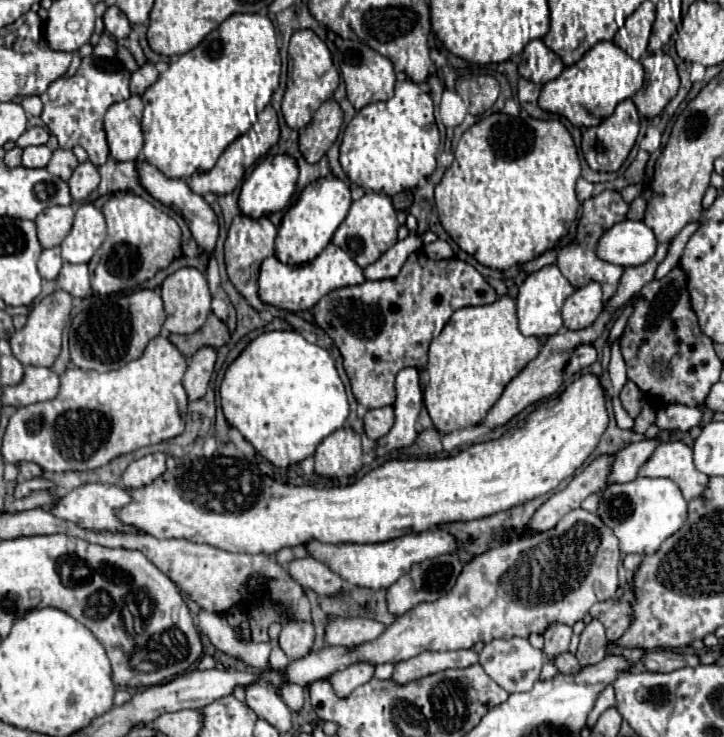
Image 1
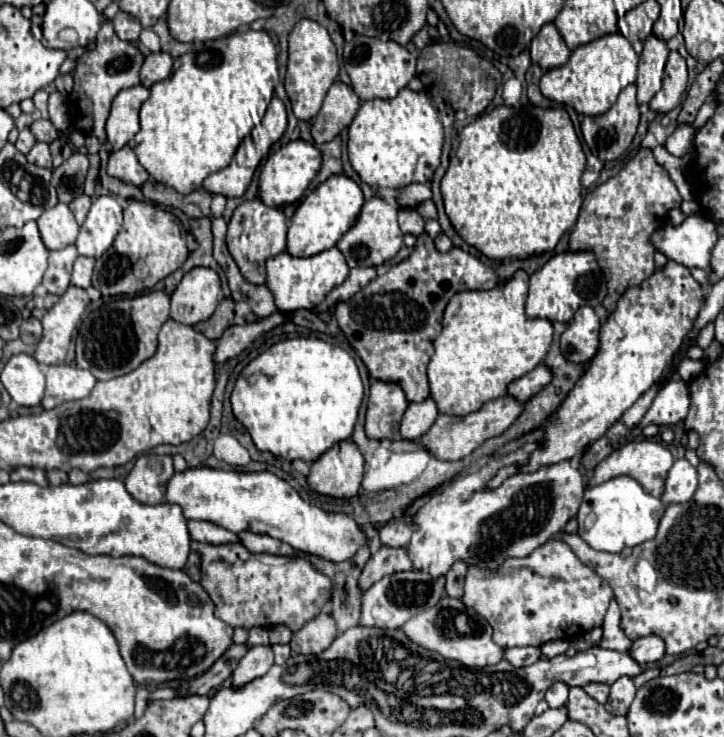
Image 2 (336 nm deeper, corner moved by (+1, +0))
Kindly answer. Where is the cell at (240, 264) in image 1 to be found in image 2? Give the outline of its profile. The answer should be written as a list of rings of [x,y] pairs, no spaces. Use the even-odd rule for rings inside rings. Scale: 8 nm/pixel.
[[[255,199],[255,201],[243,201],[233,211],[227,229],[227,249],[247,283],[265,285],[265,261],[285,251],[285,237],[287,237],[287,219],[281,209],[267,207],[261,199]]]

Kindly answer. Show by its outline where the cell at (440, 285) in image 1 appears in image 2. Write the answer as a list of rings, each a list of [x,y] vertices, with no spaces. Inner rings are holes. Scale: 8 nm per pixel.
[[[427,233],[419,235],[417,241],[421,243],[415,245],[405,261],[375,277],[351,299],[335,305],[339,329],[365,363],[369,375],[377,381],[397,383],[407,401],[429,397],[427,365],[433,355],[433,341],[441,333],[443,311],[449,299],[457,291],[493,289],[497,285],[495,271],[459,247],[439,253]]]

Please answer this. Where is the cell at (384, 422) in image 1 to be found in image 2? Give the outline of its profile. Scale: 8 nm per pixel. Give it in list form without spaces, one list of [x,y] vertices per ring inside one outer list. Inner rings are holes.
[[[375,381],[369,391],[365,413],[365,433],[369,439],[399,439],[399,423],[407,409],[401,387],[395,383]]]

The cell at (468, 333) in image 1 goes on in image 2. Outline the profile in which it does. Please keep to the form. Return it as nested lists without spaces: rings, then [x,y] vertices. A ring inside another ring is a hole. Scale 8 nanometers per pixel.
[[[517,271],[509,281],[503,281],[489,291],[461,291],[447,303],[443,331],[435,339],[435,355],[429,363],[431,399],[437,403],[439,413],[463,417],[479,411],[487,401],[505,395],[511,381],[523,377],[545,359],[553,339],[553,327],[547,319],[525,317],[527,281],[529,275],[525,271]]]

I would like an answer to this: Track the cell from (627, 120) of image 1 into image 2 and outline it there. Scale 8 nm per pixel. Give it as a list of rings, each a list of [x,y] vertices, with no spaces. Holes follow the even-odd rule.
[[[629,85],[619,93],[617,103],[607,113],[595,115],[595,117],[585,117],[581,121],[581,135],[583,135],[585,145],[589,147],[589,151],[597,159],[615,161],[631,145],[631,141],[637,133],[637,125],[639,125],[639,103],[637,103],[637,97],[635,97],[635,85]]]

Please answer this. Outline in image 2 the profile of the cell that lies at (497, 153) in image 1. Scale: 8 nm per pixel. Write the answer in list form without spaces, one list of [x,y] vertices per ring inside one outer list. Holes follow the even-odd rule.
[[[495,107],[461,131],[455,157],[457,162],[449,163],[441,179],[445,213],[461,239],[485,257],[501,261],[541,255],[553,251],[563,233],[575,227],[583,203],[581,173],[585,169],[585,155],[565,109]]]

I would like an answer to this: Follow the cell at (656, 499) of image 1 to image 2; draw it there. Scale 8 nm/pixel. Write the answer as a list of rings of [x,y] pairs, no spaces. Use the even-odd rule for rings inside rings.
[[[617,477],[585,489],[585,497],[577,513],[577,533],[597,551],[621,553],[623,547],[637,547],[645,541],[651,541],[657,533],[663,513],[665,503],[659,497],[649,495],[633,477]]]

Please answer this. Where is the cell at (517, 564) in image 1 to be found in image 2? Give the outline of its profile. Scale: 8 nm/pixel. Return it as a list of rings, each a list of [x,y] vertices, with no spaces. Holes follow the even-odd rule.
[[[549,539],[545,545],[537,547],[527,557],[509,557],[497,569],[487,569],[471,565],[465,575],[463,605],[477,611],[493,627],[493,641],[499,647],[517,647],[517,645],[543,645],[551,639],[573,639],[573,635],[589,633],[595,627],[603,625],[605,611],[613,599],[613,589],[605,579],[601,579],[591,567],[583,565],[569,547],[559,539]]]

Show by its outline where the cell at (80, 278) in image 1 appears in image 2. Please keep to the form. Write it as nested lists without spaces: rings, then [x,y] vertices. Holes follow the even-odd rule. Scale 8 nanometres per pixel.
[[[79,257],[73,265],[73,275],[71,275],[71,285],[87,289],[91,285],[91,275],[93,275],[93,265],[95,259],[91,257]]]

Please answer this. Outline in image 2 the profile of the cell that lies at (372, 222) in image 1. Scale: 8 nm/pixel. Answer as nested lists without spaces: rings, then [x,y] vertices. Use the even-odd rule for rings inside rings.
[[[381,197],[365,201],[355,225],[337,243],[337,249],[345,255],[349,267],[371,267],[371,265],[377,267],[395,257],[395,253],[403,245],[403,233],[397,225],[397,211],[399,209],[395,205],[389,205]]]

